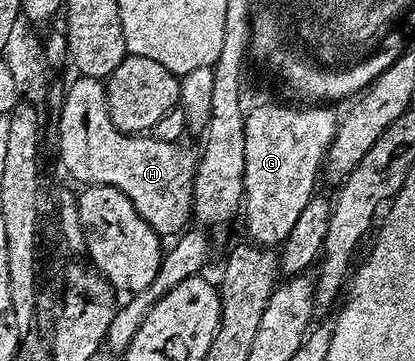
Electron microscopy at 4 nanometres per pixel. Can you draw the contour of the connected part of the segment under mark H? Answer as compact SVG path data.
M86 77L76 78L76 83L66 88L64 97L63 116L61 120L61 128L63 127L63 167L79 182L79 185L94 185L96 187L112 187L121 193L125 193L125 197L129 197L129 201L133 201L133 209L137 209L137 213L141 213L141 217L153 228L160 237L175 237L180 234L192 222L193 212L191 202L193 201L193 181L195 180L195 165L197 162L197 151L191 147L182 147L179 143L170 143L167 139L150 139L150 134L142 135L126 135L124 131L119 131L117 125L113 125L113 121L109 117L109 109L107 108L107 89L106 86L98 79L89 79Z

